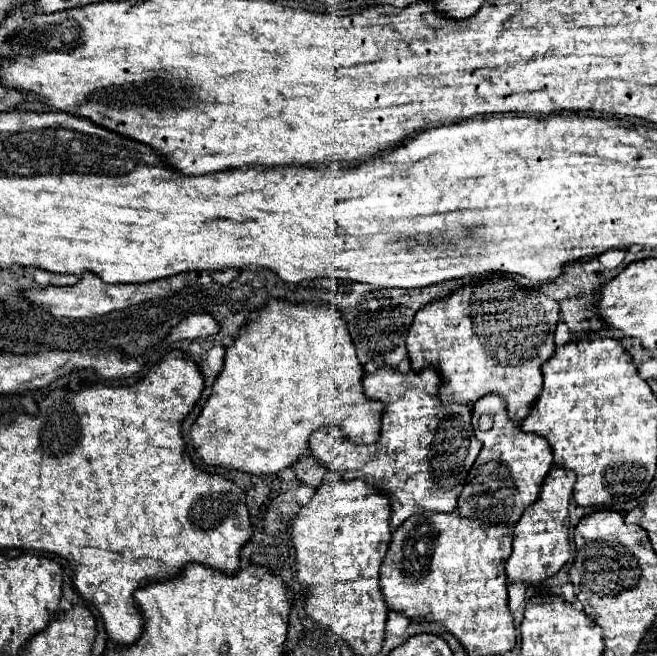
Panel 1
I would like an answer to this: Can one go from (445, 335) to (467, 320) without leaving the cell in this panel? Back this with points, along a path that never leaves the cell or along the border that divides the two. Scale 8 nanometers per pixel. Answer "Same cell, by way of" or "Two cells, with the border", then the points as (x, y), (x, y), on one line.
Same cell, by way of (467, 326)

